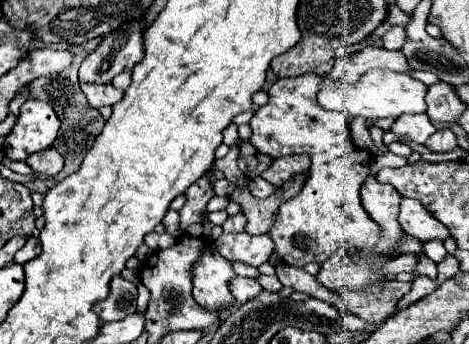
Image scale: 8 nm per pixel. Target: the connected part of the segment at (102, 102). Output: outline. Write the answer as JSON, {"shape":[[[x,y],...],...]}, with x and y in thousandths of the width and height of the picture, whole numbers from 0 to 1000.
{"shape":[[[171,241],[175,265],[183,270],[188,282],[188,299],[205,317],[213,311],[239,311],[247,305],[260,282],[264,282],[264,265],[252,265],[243,247],[183,247],[183,241]]]}

